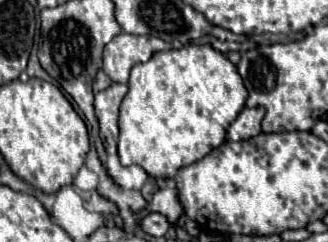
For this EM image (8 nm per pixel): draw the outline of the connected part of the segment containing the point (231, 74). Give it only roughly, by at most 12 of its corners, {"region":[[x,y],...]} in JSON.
{"region":[[211,45],[131,69],[119,159],[173,177],[225,141],[247,89]]}

